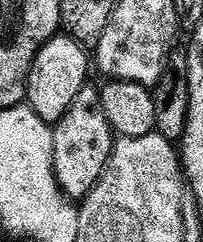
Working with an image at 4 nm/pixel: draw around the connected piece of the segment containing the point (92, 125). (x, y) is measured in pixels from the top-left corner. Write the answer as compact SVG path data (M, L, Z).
M83 90L75 96L75 104L60 122L52 127L54 136L54 172L65 197L70 200L84 200L101 183L109 161L113 156L115 135L113 125L103 112L101 91L86 94Z

